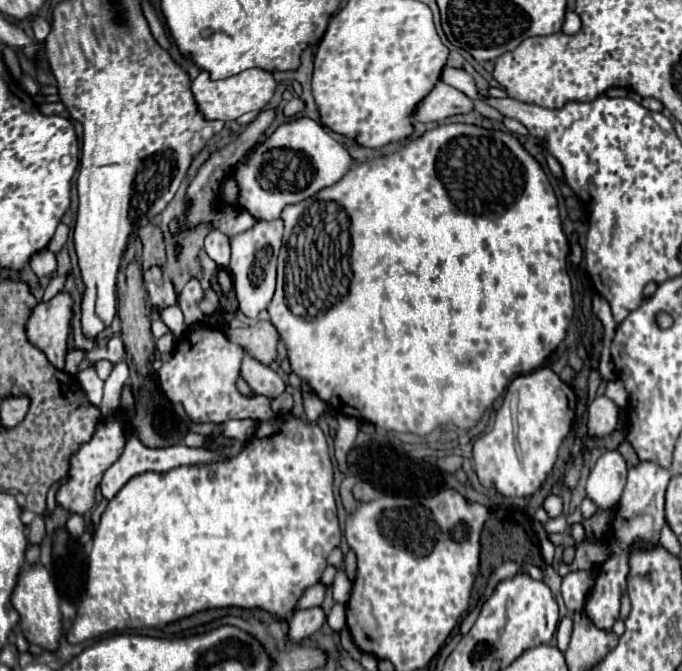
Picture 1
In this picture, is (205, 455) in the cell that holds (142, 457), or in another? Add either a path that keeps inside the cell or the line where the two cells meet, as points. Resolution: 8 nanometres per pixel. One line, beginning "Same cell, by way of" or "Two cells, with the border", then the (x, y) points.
Same cell, by way of (144, 454)

